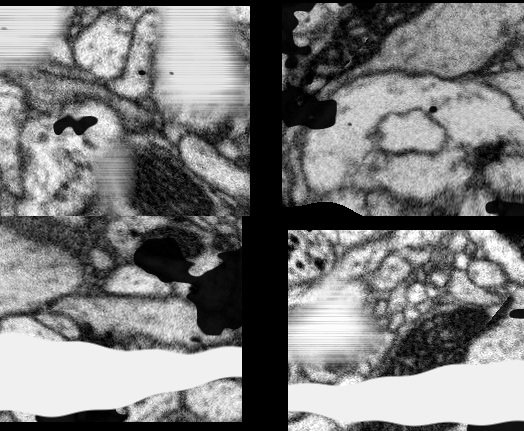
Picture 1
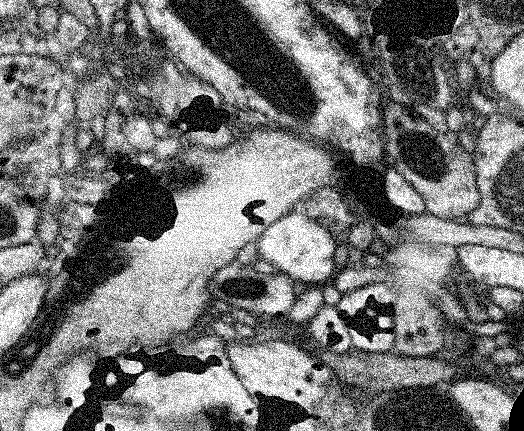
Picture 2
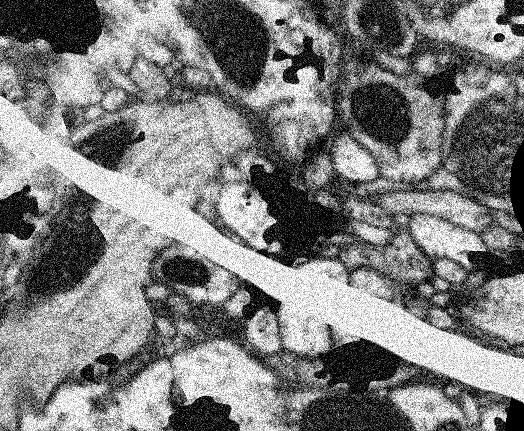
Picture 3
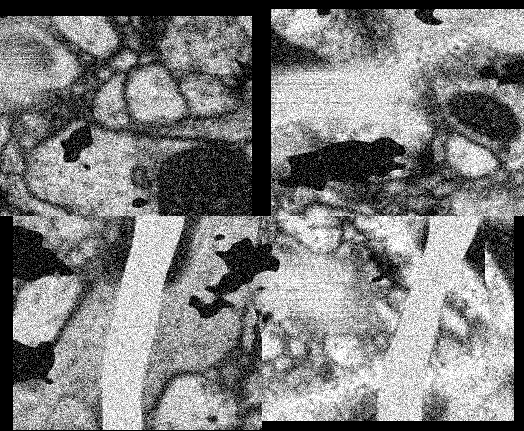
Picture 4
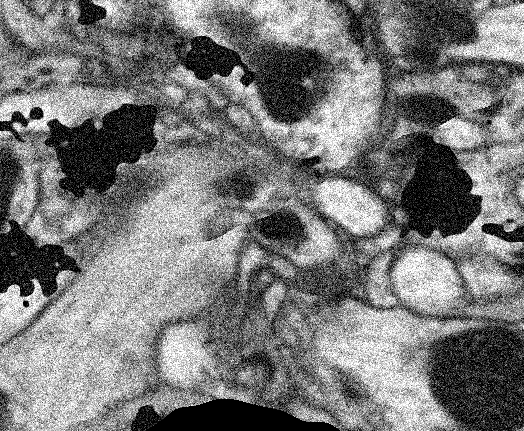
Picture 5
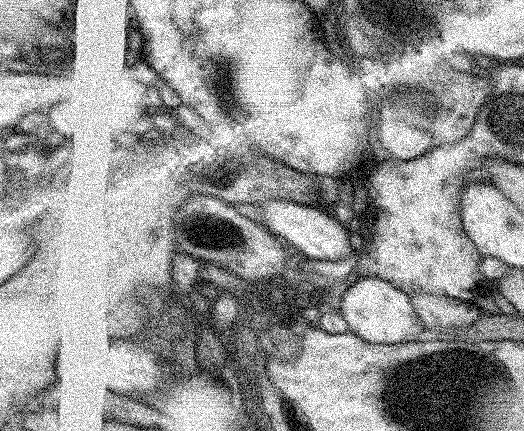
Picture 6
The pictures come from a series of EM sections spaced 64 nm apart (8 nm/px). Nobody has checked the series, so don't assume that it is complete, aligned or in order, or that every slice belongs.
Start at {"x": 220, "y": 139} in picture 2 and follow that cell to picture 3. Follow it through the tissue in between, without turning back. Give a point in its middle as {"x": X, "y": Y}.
{"x": 151, "y": 81}

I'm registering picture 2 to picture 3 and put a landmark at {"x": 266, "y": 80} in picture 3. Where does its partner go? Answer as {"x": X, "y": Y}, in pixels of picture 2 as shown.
{"x": 324, "y": 120}

